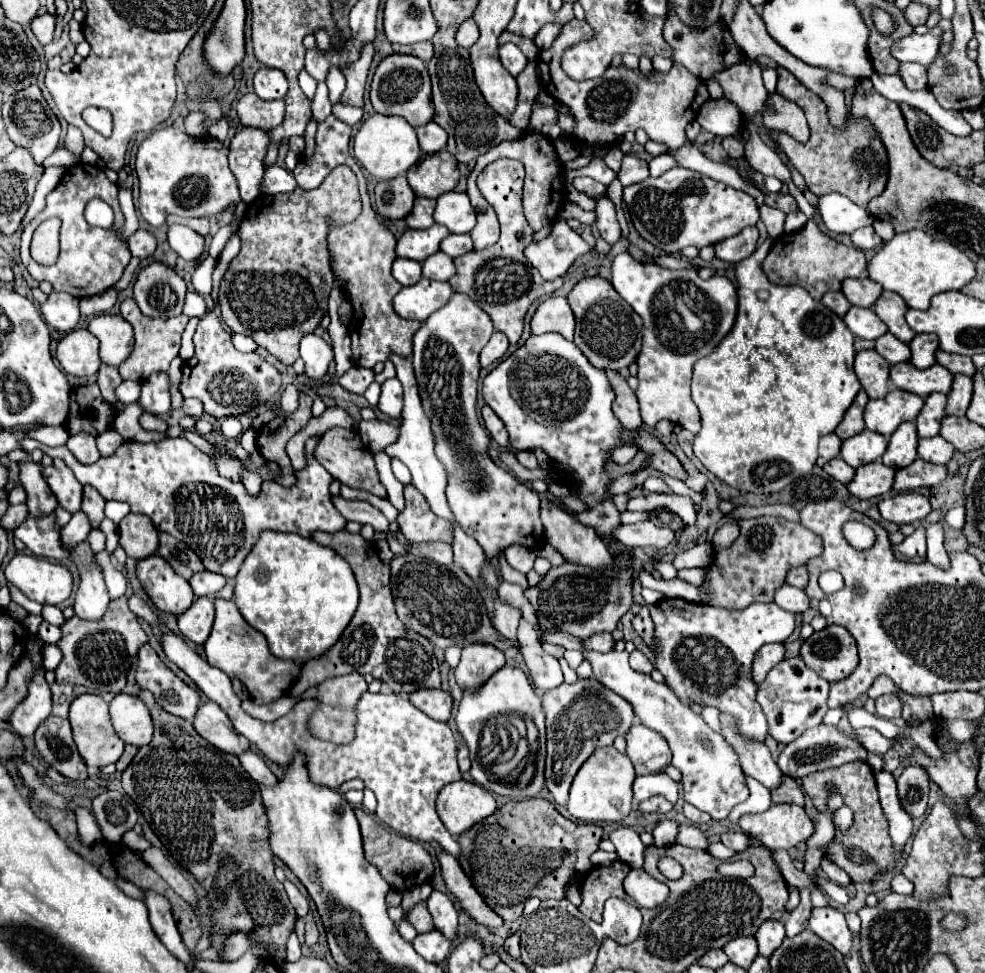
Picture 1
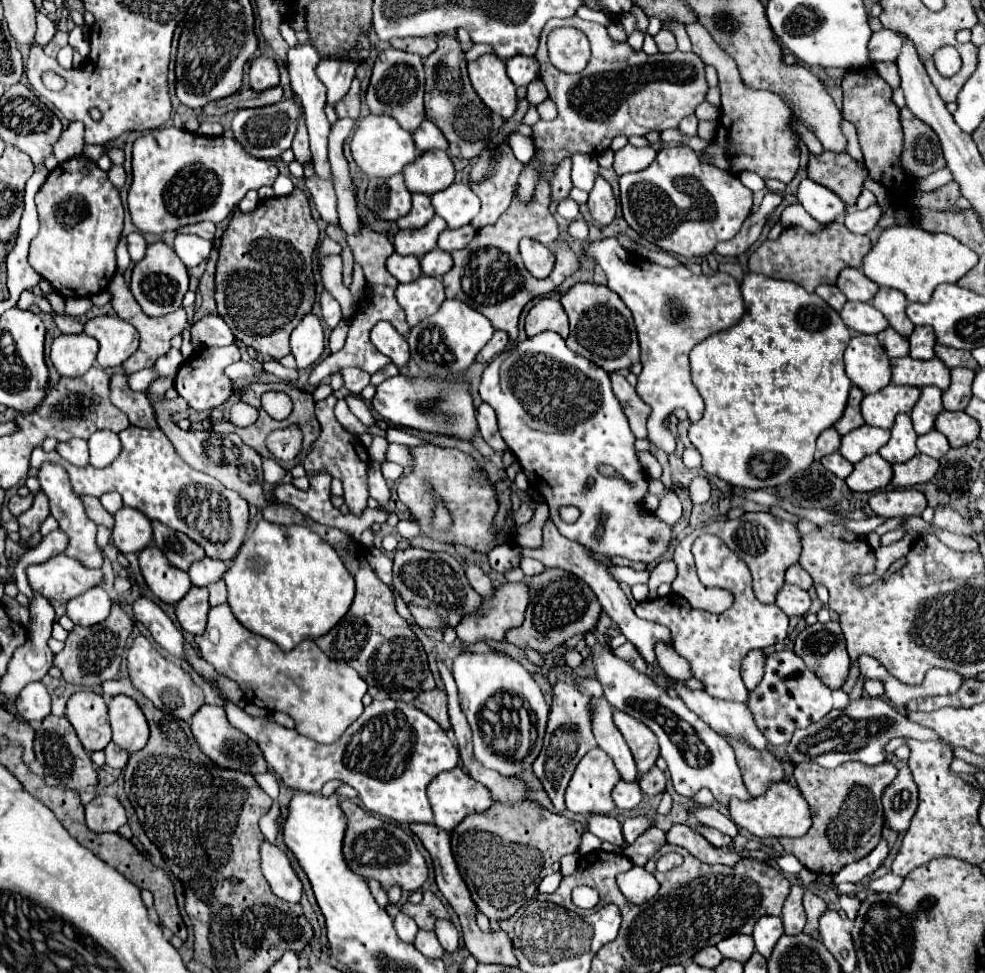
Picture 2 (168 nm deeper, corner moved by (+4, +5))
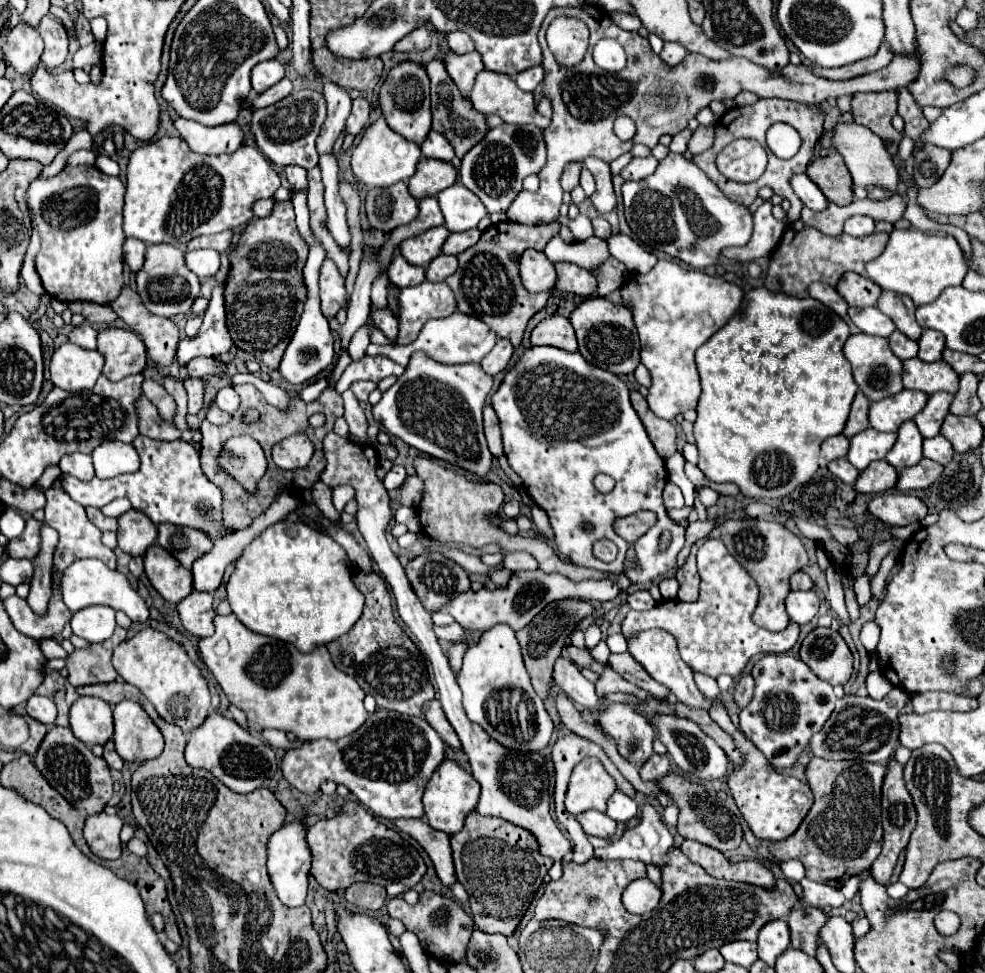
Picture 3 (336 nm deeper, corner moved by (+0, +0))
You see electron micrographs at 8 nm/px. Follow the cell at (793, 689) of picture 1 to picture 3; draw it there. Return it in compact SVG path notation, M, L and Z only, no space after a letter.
M767 654L755 662L751 674L755 676L755 694L739 714L741 730L775 768L791 768L807 740L823 728L835 710L833 686L817 678L801 658L791 654Z

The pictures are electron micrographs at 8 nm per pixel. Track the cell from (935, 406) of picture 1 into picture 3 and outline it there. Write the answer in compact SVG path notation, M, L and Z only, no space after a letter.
M935 392L929 396L929 402L925 404L925 408L913 418L923 438L933 438L939 434L939 428L945 416L949 414L951 400L953 396L947 392Z

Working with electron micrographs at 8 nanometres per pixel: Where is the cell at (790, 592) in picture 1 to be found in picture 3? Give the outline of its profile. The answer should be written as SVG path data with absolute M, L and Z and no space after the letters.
M813 590L807 592L789 592L787 600L787 614L797 624L807 624L819 610L819 598Z

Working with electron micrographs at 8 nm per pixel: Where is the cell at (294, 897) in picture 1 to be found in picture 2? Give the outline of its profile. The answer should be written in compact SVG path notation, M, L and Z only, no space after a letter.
M263 839L261 849L261 871L271 885L271 891L289 903L299 903L301 899L301 881L291 867L291 861L283 849Z

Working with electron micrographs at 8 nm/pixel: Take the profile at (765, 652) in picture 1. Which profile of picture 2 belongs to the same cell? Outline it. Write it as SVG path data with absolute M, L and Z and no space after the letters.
M761 649L749 651L749 655L743 659L741 677L743 677L743 683L749 691L753 691L757 687L757 683L761 681L763 667L765 667L765 653Z

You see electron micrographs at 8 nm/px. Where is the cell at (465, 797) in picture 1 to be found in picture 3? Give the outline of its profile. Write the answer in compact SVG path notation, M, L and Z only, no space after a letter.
M445 760L441 768L437 768L435 776L429 780L423 794L423 806L425 806L425 816L429 820L429 826L435 830L443 830L447 834L459 832L463 828L467 814L477 808L479 794L481 794L479 782L469 772L465 772L457 762Z

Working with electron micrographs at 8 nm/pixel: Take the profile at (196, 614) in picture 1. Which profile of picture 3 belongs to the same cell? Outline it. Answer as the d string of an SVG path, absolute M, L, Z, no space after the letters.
M191 592L185 600L177 604L177 610L181 624L189 634L197 638L213 634L215 608L213 608L213 596L209 592Z

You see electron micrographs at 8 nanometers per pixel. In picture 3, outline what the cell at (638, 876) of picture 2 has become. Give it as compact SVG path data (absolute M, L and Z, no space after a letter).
M649 878L633 880L623 892L623 906L631 914L651 912L659 904L659 900L661 900L661 890Z

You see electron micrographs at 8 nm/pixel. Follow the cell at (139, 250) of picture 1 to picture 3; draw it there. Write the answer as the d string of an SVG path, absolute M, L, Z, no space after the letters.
M127 238L123 246L123 260L131 268L131 272L137 272L145 260L145 244L135 238Z

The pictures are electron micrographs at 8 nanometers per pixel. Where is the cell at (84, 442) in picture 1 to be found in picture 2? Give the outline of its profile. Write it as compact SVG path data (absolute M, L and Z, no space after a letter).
M71 439L65 443L57 443L55 451L75 467L85 467L89 463L89 449L87 449L87 441L83 439Z

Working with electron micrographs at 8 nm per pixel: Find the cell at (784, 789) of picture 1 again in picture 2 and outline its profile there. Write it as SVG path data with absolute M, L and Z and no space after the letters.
M729 739L729 743L737 755L743 783L751 797L763 795L771 781L783 779L783 767L779 759L775 759L769 751L755 751L737 739Z

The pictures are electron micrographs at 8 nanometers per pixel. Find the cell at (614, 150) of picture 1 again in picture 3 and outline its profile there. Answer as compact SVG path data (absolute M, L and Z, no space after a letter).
M539 250L523 252L519 260L519 272L521 272L523 286L529 292L543 292L553 288L557 276L553 262L549 262L547 256Z

